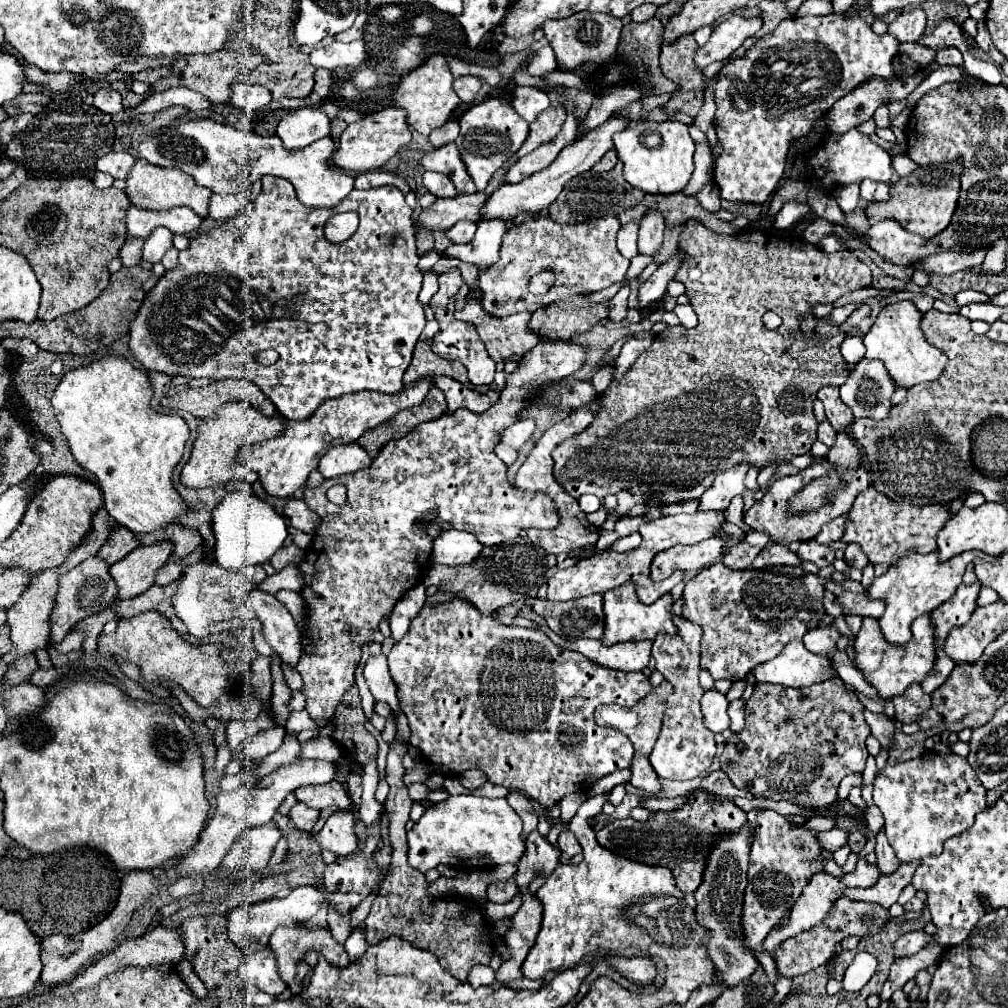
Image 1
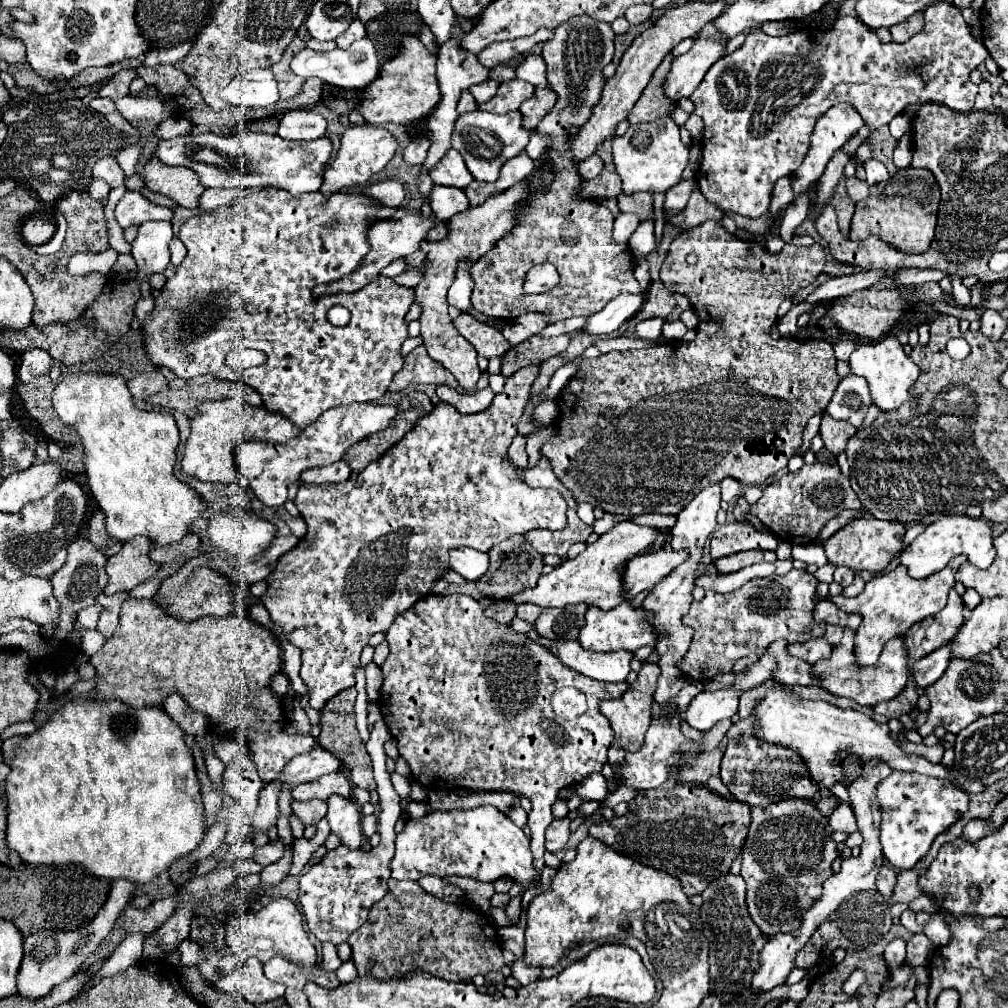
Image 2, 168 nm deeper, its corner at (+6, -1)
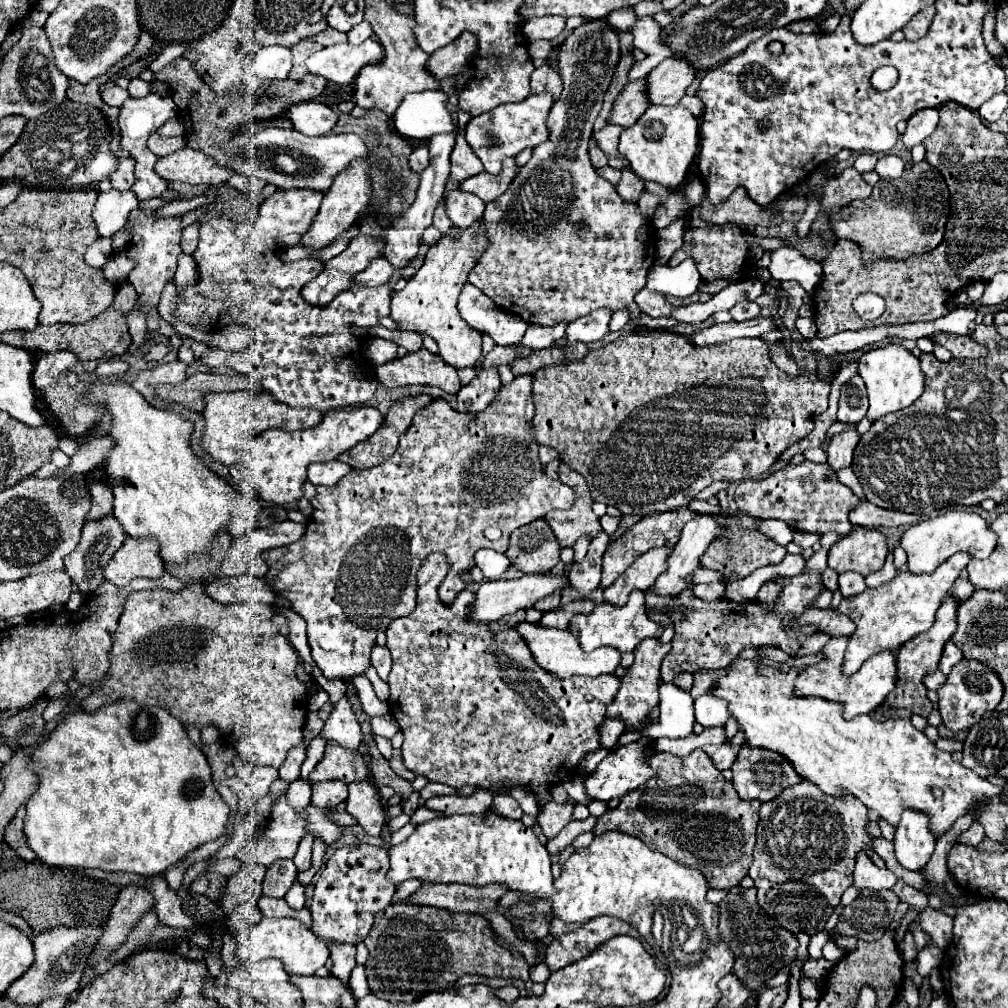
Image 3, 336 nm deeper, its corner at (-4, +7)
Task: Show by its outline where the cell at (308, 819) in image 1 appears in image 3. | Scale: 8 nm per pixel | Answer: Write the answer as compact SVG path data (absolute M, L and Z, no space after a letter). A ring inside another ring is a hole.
M328 780L312 786L312 804L320 808L336 808L348 798L348 784L342 780Z

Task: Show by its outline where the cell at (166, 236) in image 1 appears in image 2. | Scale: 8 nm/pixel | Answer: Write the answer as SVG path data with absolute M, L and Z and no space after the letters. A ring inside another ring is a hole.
M146 222L138 228L138 238L132 244L132 258L138 264L138 270L144 274L164 272L170 264L168 242L172 240L170 222Z

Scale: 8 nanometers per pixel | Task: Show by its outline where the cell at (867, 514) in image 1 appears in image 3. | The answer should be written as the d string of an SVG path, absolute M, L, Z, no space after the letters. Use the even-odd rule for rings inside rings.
M854 528L848 536L828 550L828 568L834 572L858 572L868 576L884 566L886 538L878 530Z

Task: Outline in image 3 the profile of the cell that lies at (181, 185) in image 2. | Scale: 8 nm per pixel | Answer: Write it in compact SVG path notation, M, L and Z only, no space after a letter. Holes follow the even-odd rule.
M180 148L174 154L158 158L156 172L170 182L188 182L206 186L220 186L234 174L232 168L218 166L212 156L192 148Z

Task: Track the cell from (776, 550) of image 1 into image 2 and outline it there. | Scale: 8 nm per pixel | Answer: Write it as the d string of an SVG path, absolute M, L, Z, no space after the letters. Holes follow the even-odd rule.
M748 550L748 552L738 552L726 558L718 558L714 564L722 574L732 574L756 562L776 562L776 554L766 552L766 550Z

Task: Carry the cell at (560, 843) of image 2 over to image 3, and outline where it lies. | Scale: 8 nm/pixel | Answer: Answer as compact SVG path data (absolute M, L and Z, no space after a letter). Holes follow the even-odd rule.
M548 802L544 808L538 810L536 822L542 828L546 838L554 838L570 820L572 820L572 804L556 804Z

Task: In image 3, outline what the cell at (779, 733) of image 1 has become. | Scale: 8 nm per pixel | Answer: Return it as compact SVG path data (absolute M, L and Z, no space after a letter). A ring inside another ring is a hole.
M742 748L736 762L732 764L732 784L742 800L760 800L768 802L776 798L784 788L802 782L802 776L796 776L792 764L788 764L778 752L764 752L762 748Z

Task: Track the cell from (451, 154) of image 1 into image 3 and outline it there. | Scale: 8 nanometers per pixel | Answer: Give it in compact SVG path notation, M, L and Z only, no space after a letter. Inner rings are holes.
M456 134L456 144L452 148L452 156L450 156L450 162L452 162L452 180L466 180L474 174L480 174L484 168L478 160L476 154L472 154L472 150L468 148L466 140L462 134Z

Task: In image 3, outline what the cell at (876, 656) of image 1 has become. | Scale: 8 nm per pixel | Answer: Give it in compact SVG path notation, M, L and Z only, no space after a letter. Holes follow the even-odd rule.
M848 638L828 640L826 646L822 648L824 660L814 666L808 666L804 672L798 674L794 696L816 696L822 700L840 702L844 706L842 716L848 720L858 714L868 714L870 710L876 710L882 704L882 700L894 690L894 686L896 686L896 656L892 652L880 652L880 654L868 658L858 672L854 672L852 676L844 676L844 674L840 674L840 666L844 660L846 646L848 646Z

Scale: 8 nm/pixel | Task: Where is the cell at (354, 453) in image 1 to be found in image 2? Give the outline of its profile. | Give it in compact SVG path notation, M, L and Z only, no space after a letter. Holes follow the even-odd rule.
M346 460L328 464L328 466L320 466L320 468L308 468L302 472L300 480L308 482L308 484L322 484L322 482L346 482L350 478L352 470L348 466Z

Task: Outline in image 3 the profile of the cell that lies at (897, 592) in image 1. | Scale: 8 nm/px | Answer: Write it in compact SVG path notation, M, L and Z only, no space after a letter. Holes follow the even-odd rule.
M900 546L894 548L894 560L896 560L896 568L900 570L900 574L894 580L874 590L868 588L854 598L844 598L836 608L838 614L848 616L856 624L856 630L850 636L844 654L844 664L842 664L842 674L846 676L854 674L862 666L862 662L874 656L876 652L884 652L884 650L896 652L904 642L926 632L934 624L936 608L940 608L944 596L952 588L954 580L960 576L960 570L966 568L968 554L958 552L950 556L946 562L942 562L932 574L922 574L922 576L916 576L906 570L906 552Z

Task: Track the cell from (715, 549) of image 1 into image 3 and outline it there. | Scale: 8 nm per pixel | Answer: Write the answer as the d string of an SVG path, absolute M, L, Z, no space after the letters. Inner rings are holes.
M652 548L648 554L638 556L612 586L604 590L604 602L612 606L624 606L632 590L648 590L662 574L662 562L670 556L672 548Z

